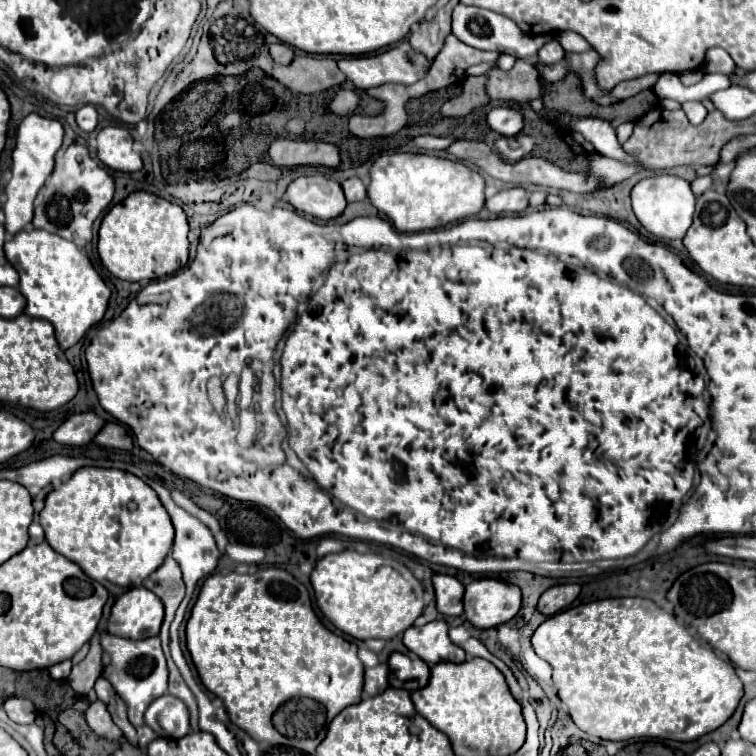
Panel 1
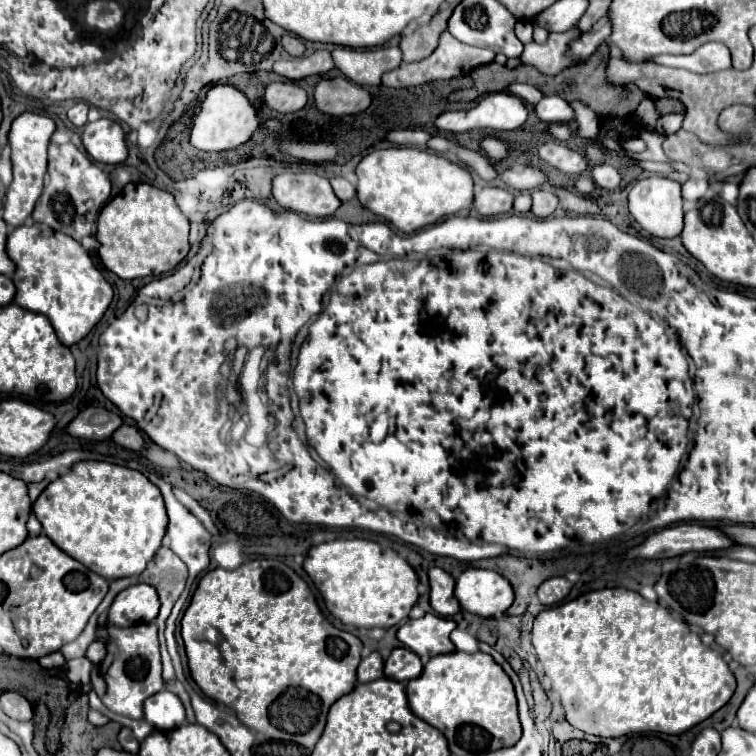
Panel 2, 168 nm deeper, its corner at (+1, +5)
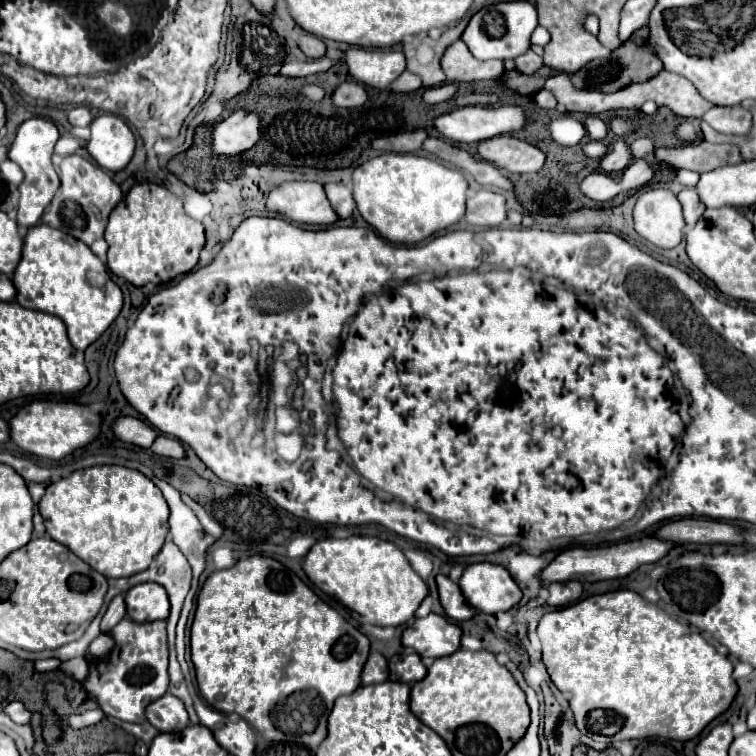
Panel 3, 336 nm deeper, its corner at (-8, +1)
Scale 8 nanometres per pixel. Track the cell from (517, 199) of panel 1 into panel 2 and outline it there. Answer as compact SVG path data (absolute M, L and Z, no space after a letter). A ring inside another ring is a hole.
M485 187L473 197L473 209L483 217L509 213L513 207L513 195L501 187Z

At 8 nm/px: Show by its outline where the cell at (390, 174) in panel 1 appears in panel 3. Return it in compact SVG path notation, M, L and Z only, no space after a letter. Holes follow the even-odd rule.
M382 153L360 167L354 169L354 201L360 215L388 241L394 243L420 243L430 235L458 223L466 213L466 191L468 181L458 169L450 169L434 159L420 155L402 155L402 153Z

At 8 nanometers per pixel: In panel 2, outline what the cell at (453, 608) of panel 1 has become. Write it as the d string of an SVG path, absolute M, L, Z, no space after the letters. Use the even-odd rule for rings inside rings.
M431 567L429 585L431 585L431 607L435 613L439 613L443 617L451 617L461 611L459 601L453 595L455 579L447 571L443 571L439 567Z

